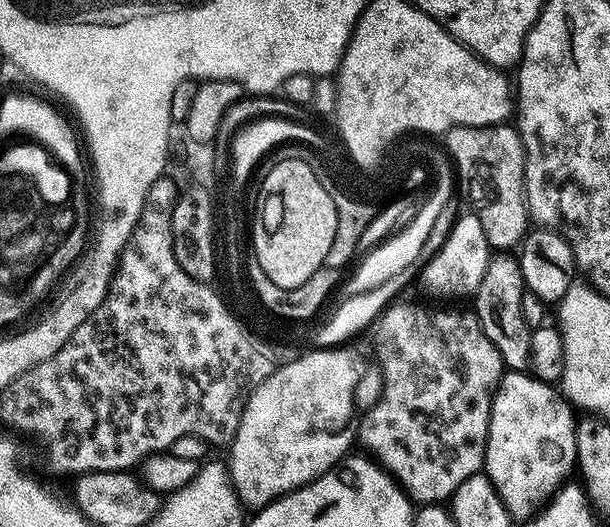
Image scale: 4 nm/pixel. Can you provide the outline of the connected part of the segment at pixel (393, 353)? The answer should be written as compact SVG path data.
M401 302L386 307L375 323L383 389L377 404L364 412L359 439L365 442L368 454L393 476L414 504L441 505L452 500L455 489L459 489L467 477L482 470L485 439L489 436L489 413L503 364L499 349L495 349L487 333L483 333L472 310L428 311L425 307Z

